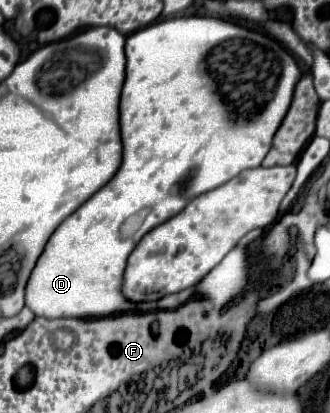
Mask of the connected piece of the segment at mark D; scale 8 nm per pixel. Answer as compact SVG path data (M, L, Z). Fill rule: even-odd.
M174 17L174 19L152 23L126 37L126 59L128 59L126 81L124 81L122 99L120 99L120 129L122 129L122 143L124 143L124 157L122 157L120 171L110 179L110 183L106 183L98 193L94 193L80 209L76 209L70 217L66 217L50 237L26 285L26 307L30 307L34 315L42 315L48 319L108 317L112 313L134 309L134 305L128 303L128 299L122 295L122 277L124 277L128 255L134 251L138 241L148 231L168 221L172 215L180 213L194 197L214 187L220 187L232 177L236 177L240 171L258 167L262 163L262 159L272 147L274 133L278 131L284 115L288 113L294 87L302 75L302 69L296 63L296 59L281 47L278 41L264 33L250 31L234 21L226 21L220 17ZM258 43L266 47L282 49L282 51L272 51L272 55L276 57L274 61L276 67L270 73L276 75L276 95L267 102L267 106L265 105L261 110L256 109L260 112L254 115L236 115L230 107L240 109L240 105L244 103L246 105L254 103L252 101L254 65L258 63Z

